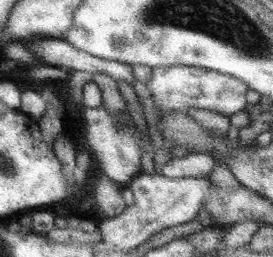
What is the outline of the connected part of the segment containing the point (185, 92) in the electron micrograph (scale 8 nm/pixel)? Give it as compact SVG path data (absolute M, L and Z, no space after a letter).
M156 66L147 88L163 114L188 112L189 108L195 107L213 109L229 117L239 110L247 110L249 105L245 99L249 85L244 80L197 66Z

